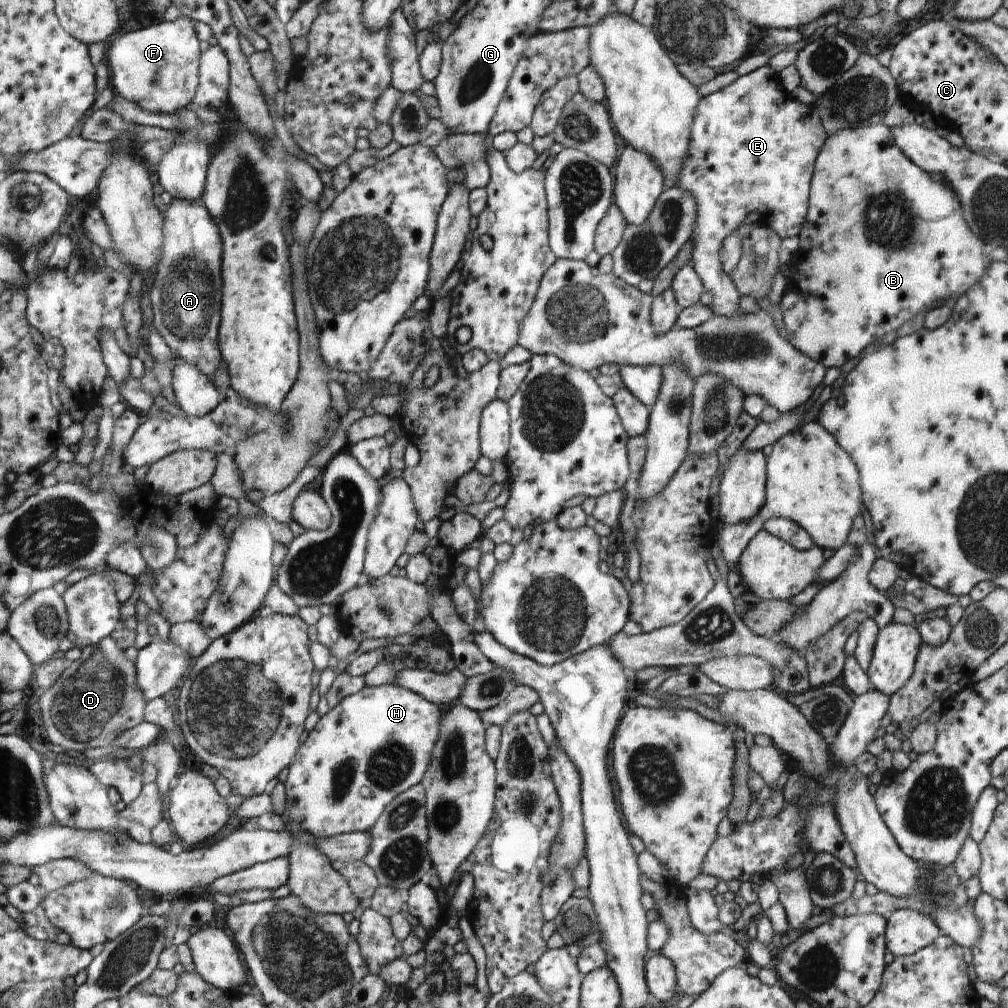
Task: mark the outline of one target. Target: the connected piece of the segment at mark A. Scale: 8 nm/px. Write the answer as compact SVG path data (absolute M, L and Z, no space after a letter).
M182 199L175 200L165 212L167 237L165 257L155 274L151 290L155 319L153 328L157 329L183 363L198 366L204 374L214 377L222 368L225 359L221 350L221 328L223 324L223 288L225 242L221 228L203 201L191 203Z

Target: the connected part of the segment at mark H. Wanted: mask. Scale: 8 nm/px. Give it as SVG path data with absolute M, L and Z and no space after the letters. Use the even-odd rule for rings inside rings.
M386 684L386 686L377 686L372 688L365 686L360 692L355 692L347 696L338 706L331 708L327 714L321 716L321 720L314 726L314 730L309 732L306 742L298 749L297 757L287 770L286 776L283 778L283 784L286 789L286 808L285 820L300 824L306 832L310 832L316 839L324 839L333 835L350 833L350 832L367 832L377 824L378 818L382 816L389 807L390 802L394 801L401 792L412 788L421 782L425 776L426 769L429 768L429 762L433 758L433 750L436 748L438 737L440 736L442 712L434 703L428 702L424 696L416 694L412 690L402 688L398 685Z

